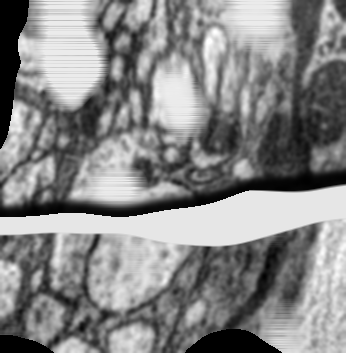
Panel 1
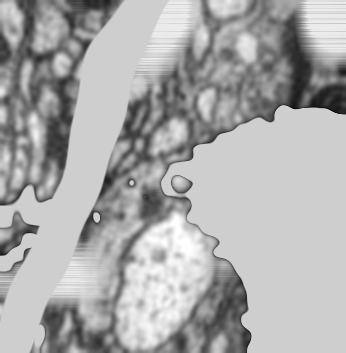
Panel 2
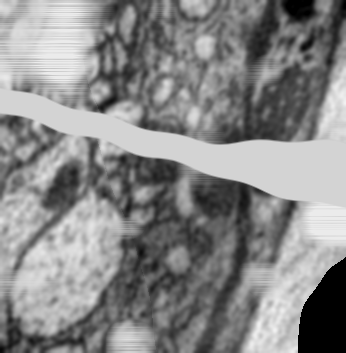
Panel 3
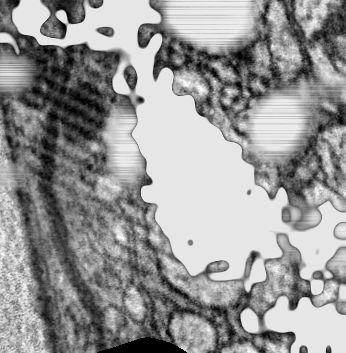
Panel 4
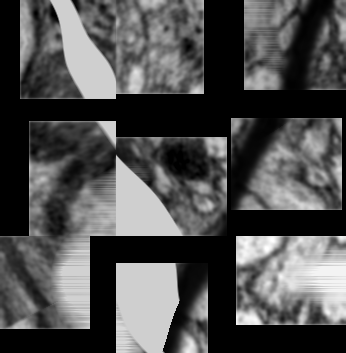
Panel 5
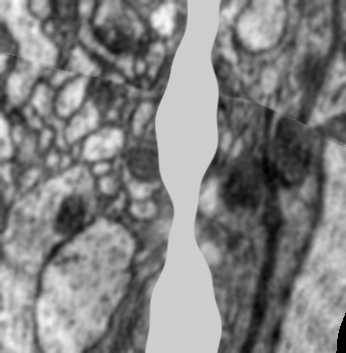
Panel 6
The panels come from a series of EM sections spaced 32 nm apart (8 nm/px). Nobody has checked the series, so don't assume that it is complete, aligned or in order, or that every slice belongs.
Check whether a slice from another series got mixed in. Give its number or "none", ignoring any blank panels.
none

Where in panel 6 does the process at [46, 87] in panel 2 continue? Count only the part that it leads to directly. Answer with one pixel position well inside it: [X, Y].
[18, 132]

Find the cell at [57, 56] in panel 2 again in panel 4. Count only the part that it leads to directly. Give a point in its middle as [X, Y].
[258, 57]

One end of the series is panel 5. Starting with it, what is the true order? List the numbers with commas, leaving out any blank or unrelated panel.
5, 4, 3, 6, 1, 2

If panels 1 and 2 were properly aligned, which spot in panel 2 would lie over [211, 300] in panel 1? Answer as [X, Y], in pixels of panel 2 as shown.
[236, 334]

